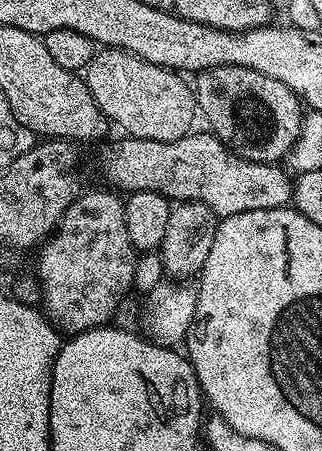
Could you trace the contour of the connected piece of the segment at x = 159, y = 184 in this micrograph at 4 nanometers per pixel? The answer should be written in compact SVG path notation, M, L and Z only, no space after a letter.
M213 133L198 134L185 135L180 141L118 137L122 139L102 151L102 175L115 192L151 191L174 203L196 201L211 207L219 217L252 213L252 209L276 209L291 202L292 179L281 166L248 161Z

